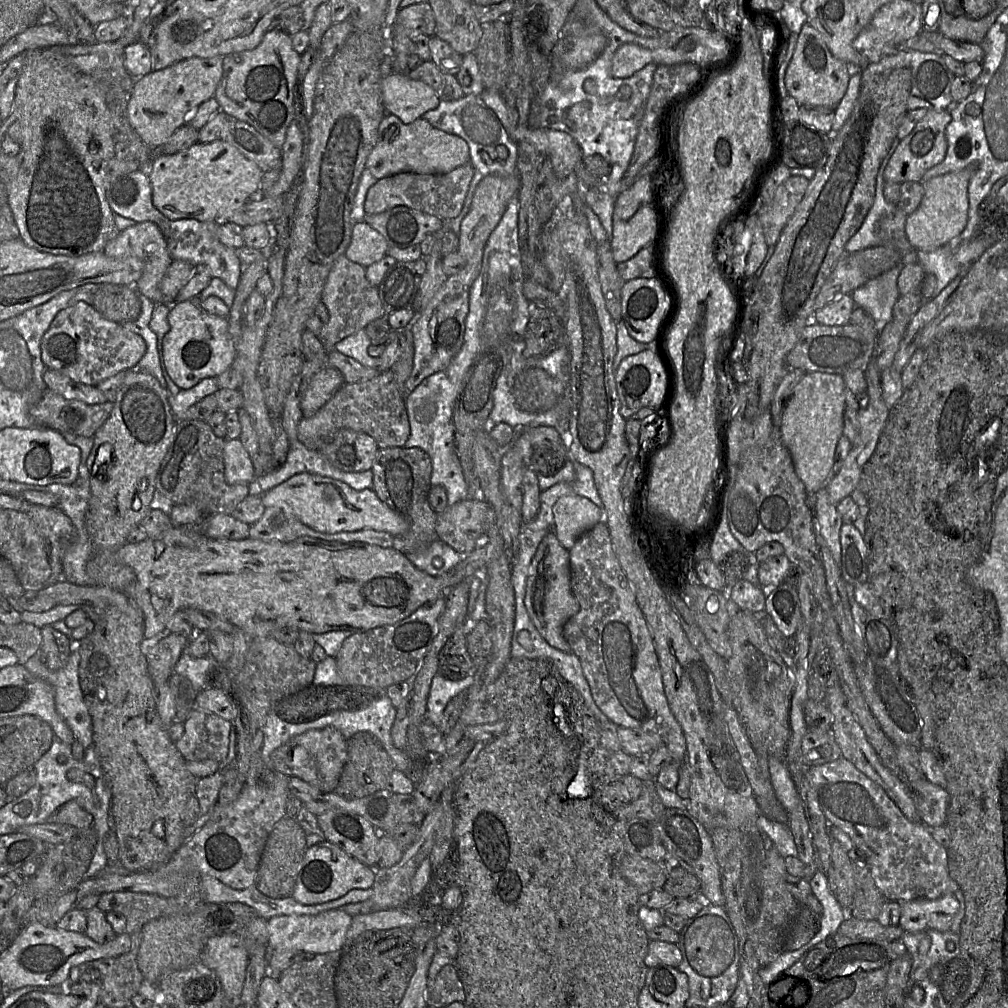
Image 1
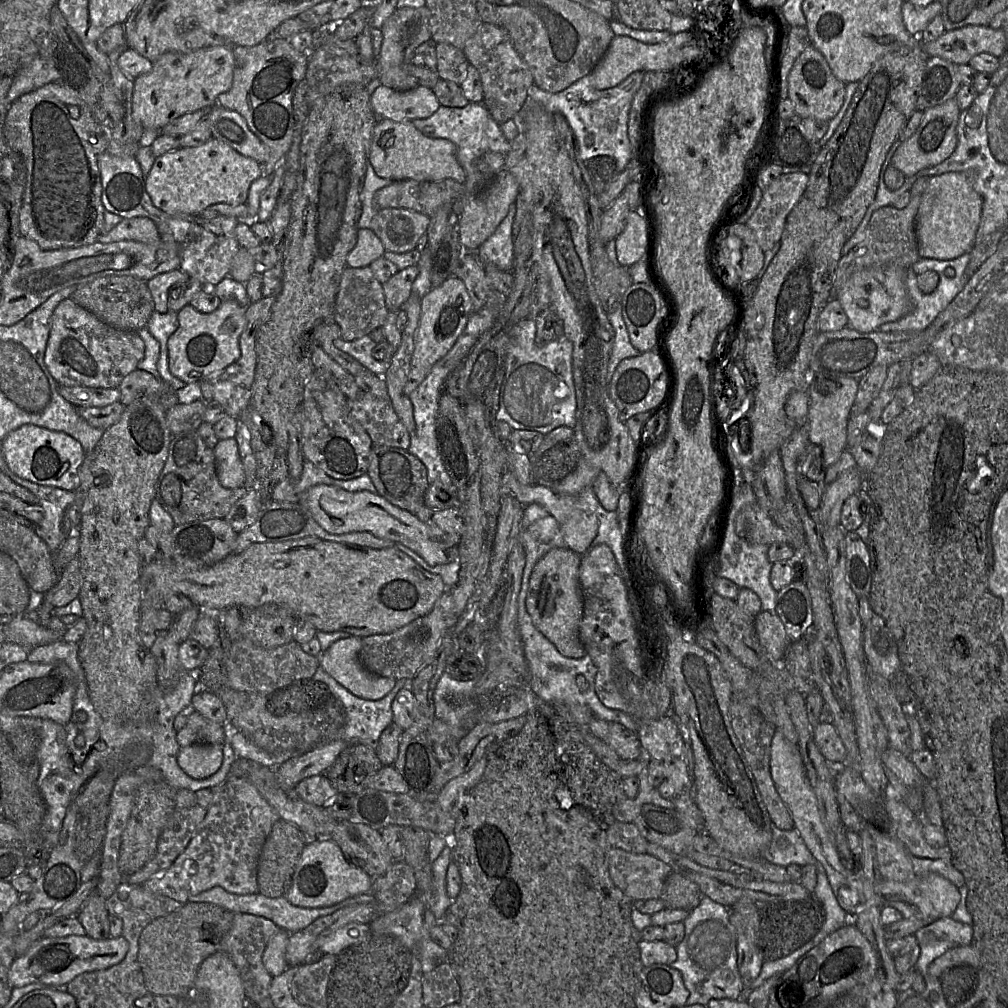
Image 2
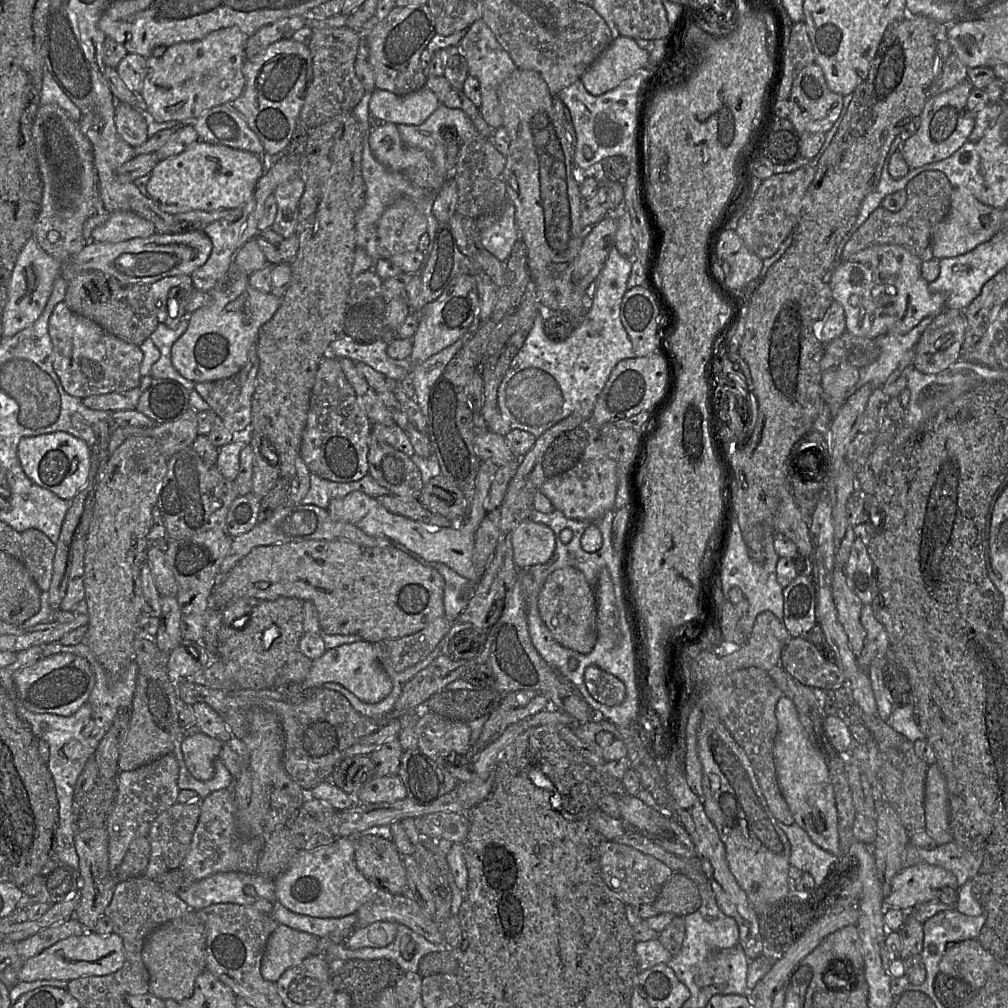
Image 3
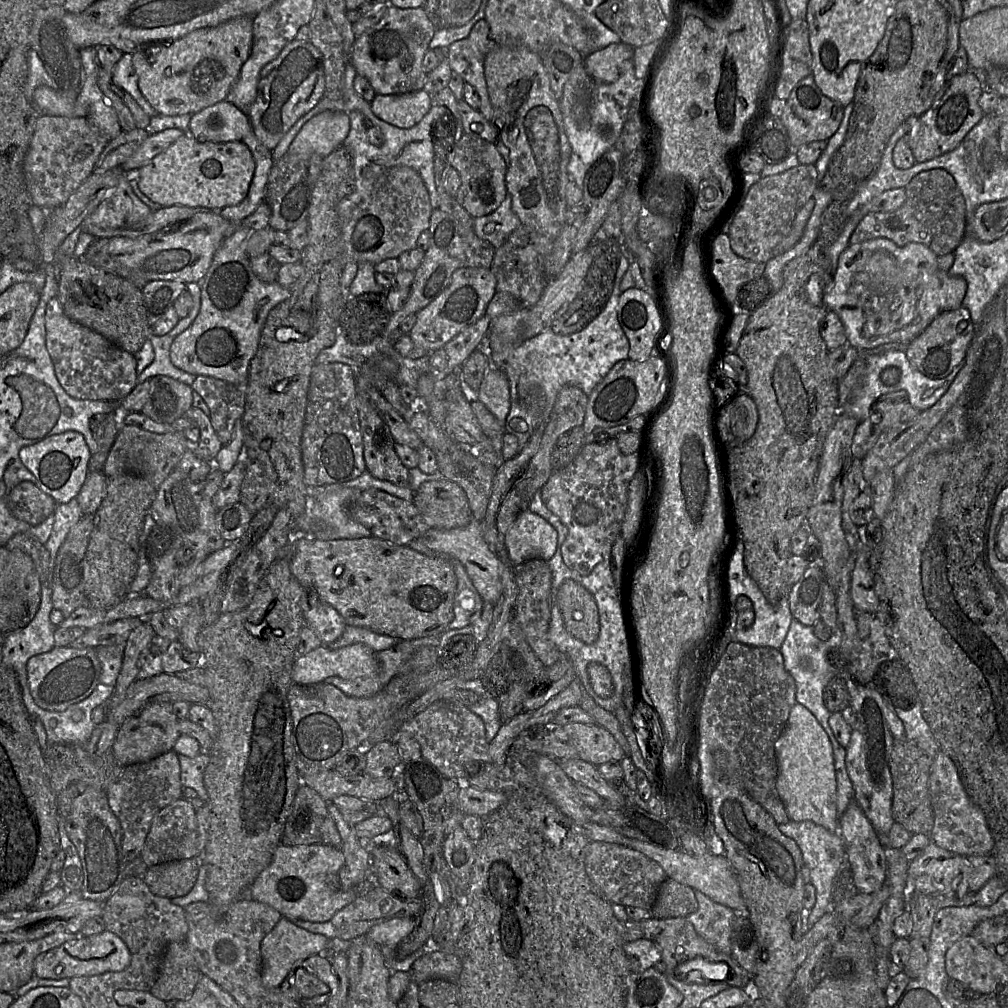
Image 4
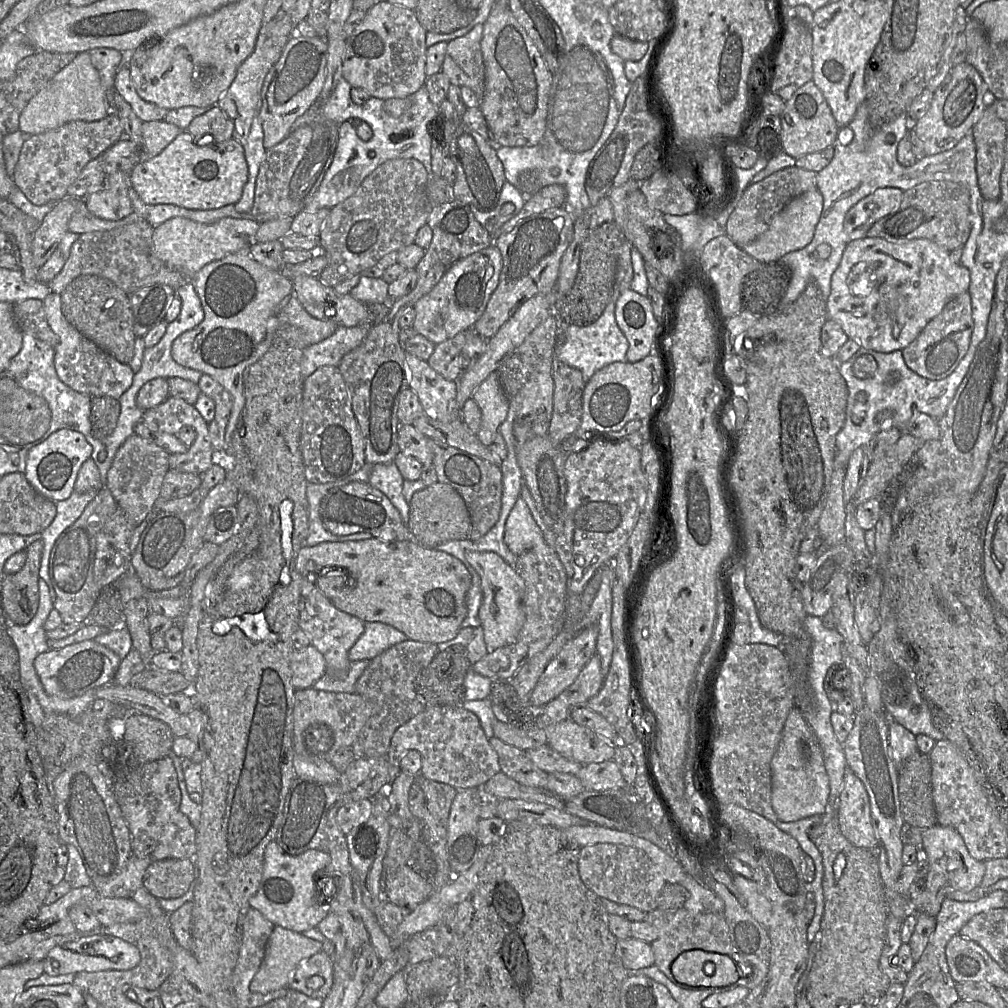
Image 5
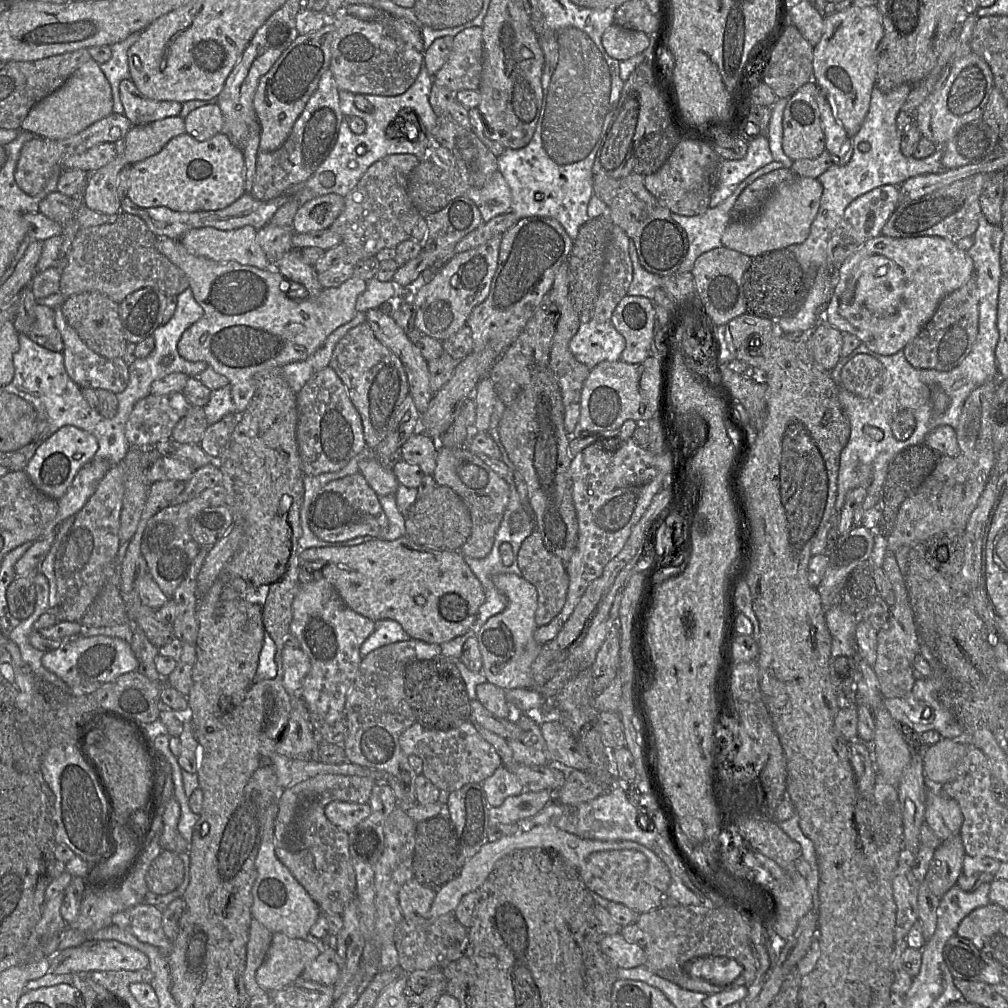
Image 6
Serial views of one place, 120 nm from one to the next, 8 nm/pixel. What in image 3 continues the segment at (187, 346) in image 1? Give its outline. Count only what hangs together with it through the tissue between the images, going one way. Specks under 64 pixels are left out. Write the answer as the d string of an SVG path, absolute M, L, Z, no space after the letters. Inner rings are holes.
M232 262L224 276L209 290L211 301L189 315L189 324L171 347L171 362L186 379L195 383L218 380L236 374L246 363L248 349L257 343L258 332L277 311L281 298L263 293L250 285L249 275L244 274Z

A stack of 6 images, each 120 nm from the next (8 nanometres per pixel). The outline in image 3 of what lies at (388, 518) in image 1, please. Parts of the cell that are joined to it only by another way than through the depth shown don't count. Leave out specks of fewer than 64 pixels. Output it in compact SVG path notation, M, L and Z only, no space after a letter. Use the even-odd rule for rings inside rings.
M491 461L481 462L469 511L465 517L453 522L454 525L450 527L429 527L421 522L390 513L377 501L377 498L360 491L353 491L343 498L331 500L326 510L333 520L352 524L370 536L384 537L392 543L402 544L425 561L443 563L471 583L478 583L480 577L477 577L472 561L475 536L485 516L485 505L498 468Z

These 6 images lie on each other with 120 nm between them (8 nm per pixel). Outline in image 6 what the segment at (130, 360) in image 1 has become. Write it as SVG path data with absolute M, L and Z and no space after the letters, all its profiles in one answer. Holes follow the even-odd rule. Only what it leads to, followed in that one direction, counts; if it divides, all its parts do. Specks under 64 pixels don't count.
M57 306L53 309L55 312L55 326L59 330L64 344L62 353L65 369L69 377L80 388L105 389L114 394L122 392L129 380L128 365L123 358L107 358L93 351L67 323L62 312L62 307Z

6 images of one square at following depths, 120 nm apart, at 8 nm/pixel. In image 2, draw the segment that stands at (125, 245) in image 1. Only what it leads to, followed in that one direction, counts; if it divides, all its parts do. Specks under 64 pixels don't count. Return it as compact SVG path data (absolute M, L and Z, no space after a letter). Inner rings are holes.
M147 217L123 218L112 230L101 234L97 242L109 244L123 240L130 240L157 245L161 237L155 223Z

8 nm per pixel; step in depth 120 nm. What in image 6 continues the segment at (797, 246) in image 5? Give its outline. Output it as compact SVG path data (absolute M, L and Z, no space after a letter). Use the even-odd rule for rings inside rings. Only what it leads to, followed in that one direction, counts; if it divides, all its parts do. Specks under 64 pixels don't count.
M796 177L791 183L780 185L756 213L730 221L721 238L723 246L753 258L803 243L810 234L822 194L823 186L816 178Z

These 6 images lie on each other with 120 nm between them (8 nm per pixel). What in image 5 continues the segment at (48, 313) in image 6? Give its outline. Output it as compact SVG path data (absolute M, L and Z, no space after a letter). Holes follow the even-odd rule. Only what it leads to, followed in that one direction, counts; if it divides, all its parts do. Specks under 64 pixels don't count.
M28 299L14 303L13 313L18 327L24 334L31 334L53 347L58 344L59 337L48 324L42 300Z

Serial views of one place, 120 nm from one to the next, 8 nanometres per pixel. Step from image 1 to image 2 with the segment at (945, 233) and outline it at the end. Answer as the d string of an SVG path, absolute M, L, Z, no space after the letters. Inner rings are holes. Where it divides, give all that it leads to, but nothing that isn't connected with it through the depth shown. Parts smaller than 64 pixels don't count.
M947 172L929 177L916 215L915 232L920 257L951 260L974 247L981 221L983 200L963 172Z

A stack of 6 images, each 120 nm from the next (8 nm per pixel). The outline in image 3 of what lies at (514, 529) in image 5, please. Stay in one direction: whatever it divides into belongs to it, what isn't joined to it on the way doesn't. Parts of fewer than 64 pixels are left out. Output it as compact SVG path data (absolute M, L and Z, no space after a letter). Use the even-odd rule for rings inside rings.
M530 519L520 523L512 534L513 559L518 569L545 564L552 557L555 546L553 530Z

